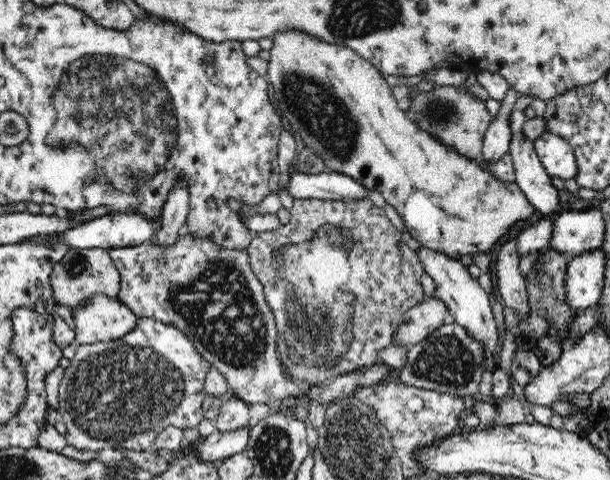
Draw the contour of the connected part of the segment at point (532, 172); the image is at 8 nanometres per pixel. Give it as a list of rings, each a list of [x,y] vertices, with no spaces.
[[[512,109],[510,111],[509,153],[516,171],[515,183],[532,206],[543,214],[548,214],[555,211],[558,206],[558,190],[554,188],[552,178],[547,175],[542,166],[534,148],[534,141],[524,135],[524,123],[527,119],[522,110]]]

